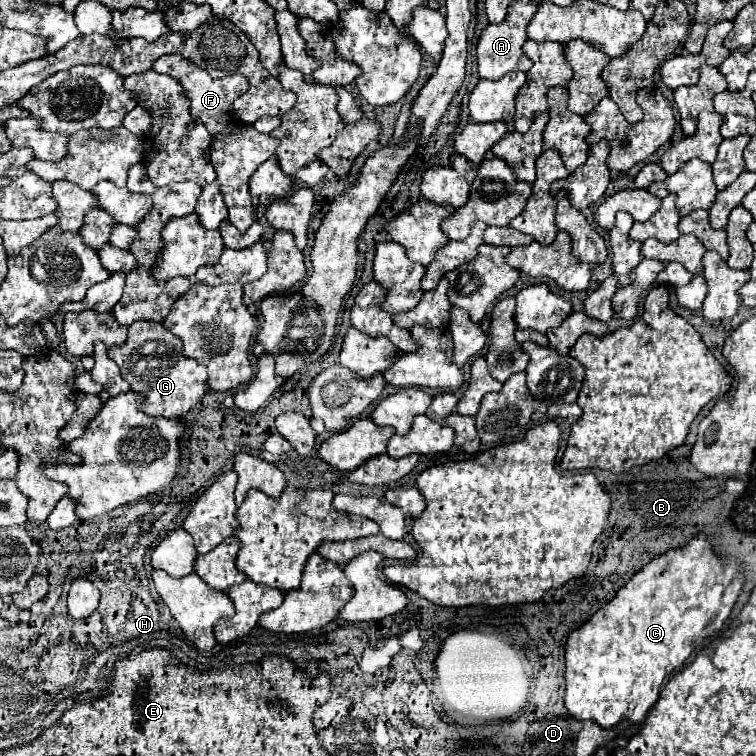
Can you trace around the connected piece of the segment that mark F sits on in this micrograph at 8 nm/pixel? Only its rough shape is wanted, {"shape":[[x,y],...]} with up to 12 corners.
{"shape":[[178,54],[152,68],[182,82],[190,128],[210,134],[234,122],[232,104],[248,90],[242,74],[212,78]]}

